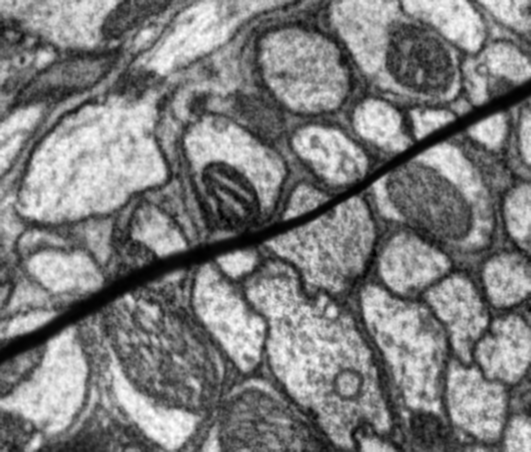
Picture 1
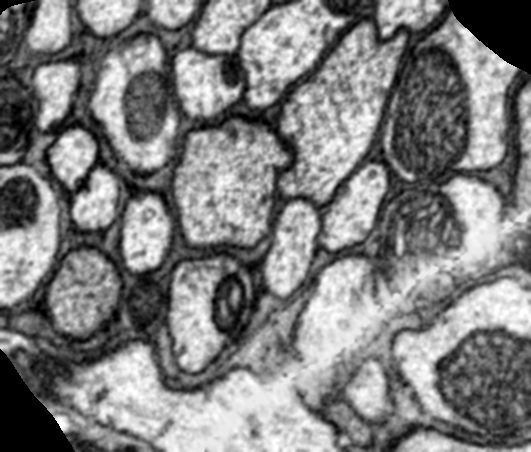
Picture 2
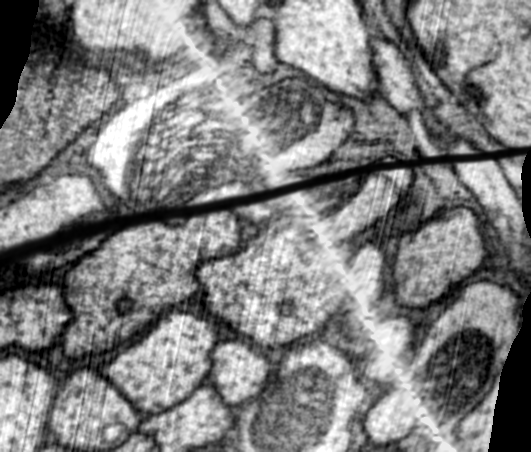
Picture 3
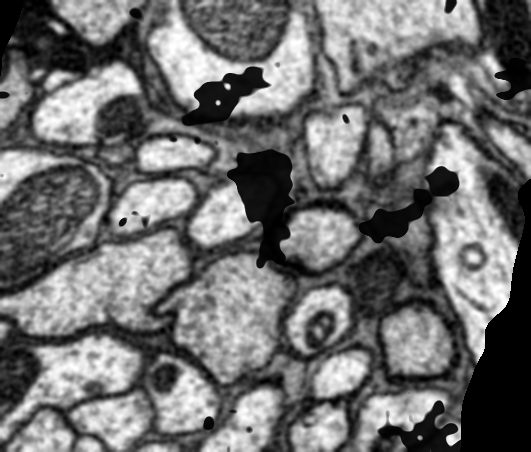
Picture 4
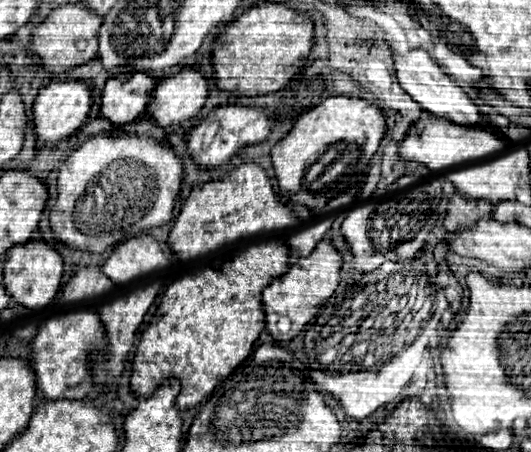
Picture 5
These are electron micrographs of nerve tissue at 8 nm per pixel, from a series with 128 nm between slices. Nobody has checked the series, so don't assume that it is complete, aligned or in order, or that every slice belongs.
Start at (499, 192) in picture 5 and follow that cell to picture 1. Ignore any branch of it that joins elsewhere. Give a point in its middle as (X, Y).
(99, 154)

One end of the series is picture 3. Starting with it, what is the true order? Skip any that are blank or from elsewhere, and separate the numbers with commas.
3, 5, 1, 2, 4

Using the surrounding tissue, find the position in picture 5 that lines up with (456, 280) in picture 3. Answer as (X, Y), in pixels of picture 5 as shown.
(254, 22)

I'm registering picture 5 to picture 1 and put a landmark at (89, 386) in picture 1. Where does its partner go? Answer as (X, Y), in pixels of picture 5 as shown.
(433, 373)

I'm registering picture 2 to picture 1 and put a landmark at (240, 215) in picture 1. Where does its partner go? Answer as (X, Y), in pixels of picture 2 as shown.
(240, 292)

